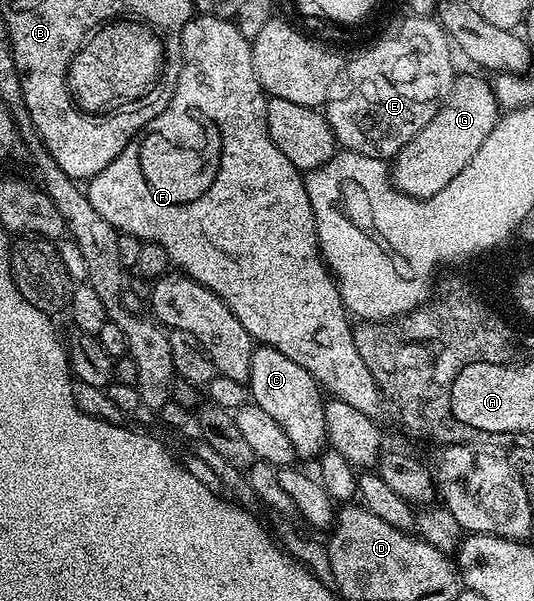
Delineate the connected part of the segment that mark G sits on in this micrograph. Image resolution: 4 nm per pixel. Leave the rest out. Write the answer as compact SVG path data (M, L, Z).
M456 75L453 90L439 107L437 114L424 128L417 130L417 134L413 134L413 138L409 138L407 145L393 158L389 175L395 187L406 196L412 196L414 200L428 200L433 198L433 194L441 194L441 190L445 190L445 186L449 186L449 182L453 182L453 178L457 178L457 174L461 174L461 170L469 166L473 154L481 150L481 142L489 138L495 125L499 123L500 115L499 99L495 96L490 79L486 80L483 76Z

